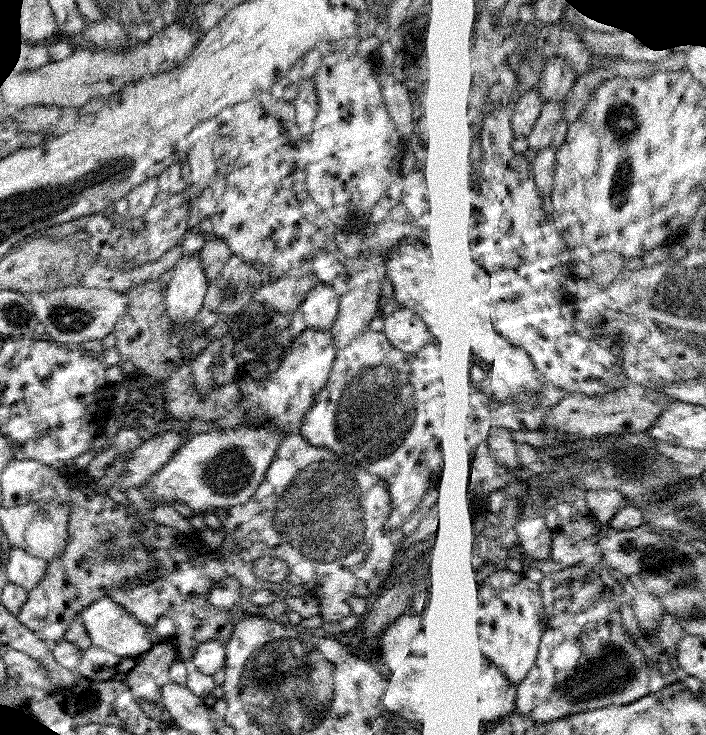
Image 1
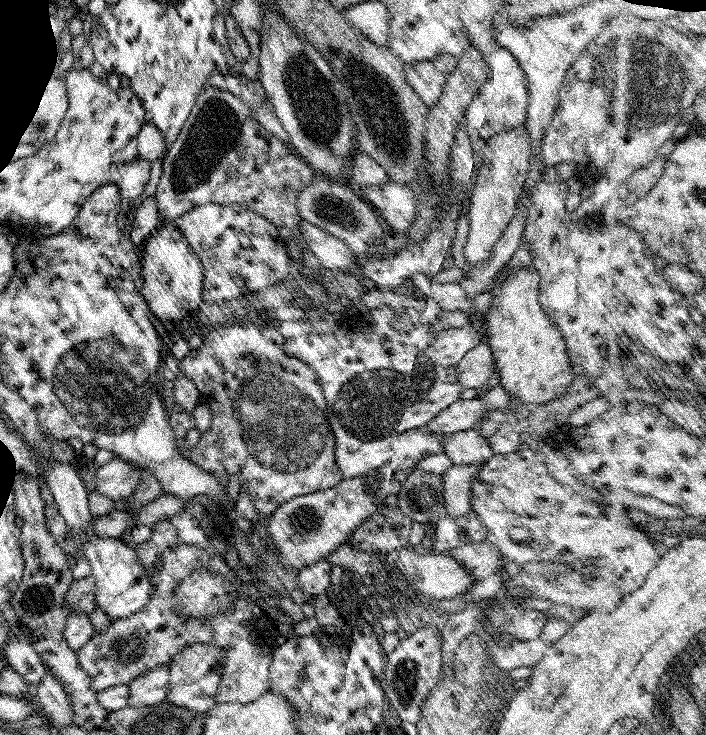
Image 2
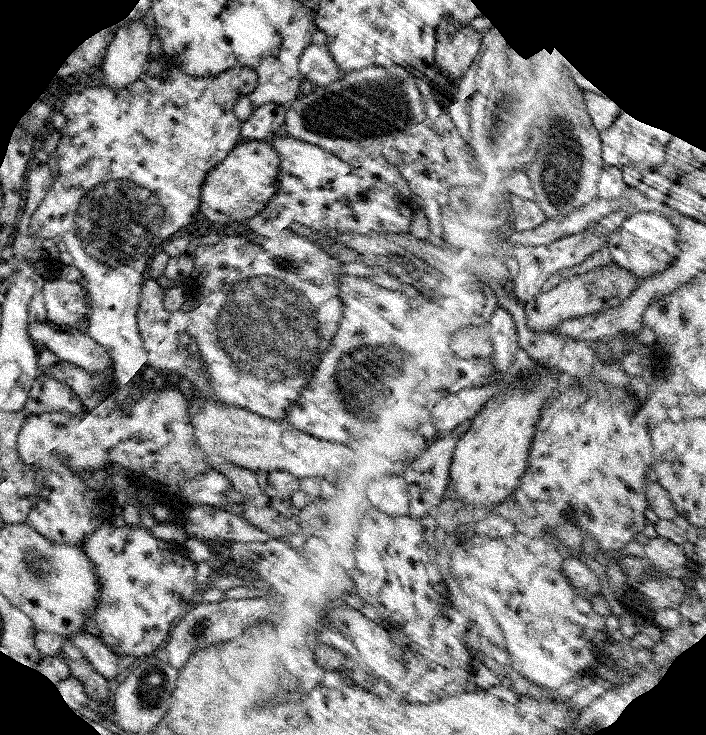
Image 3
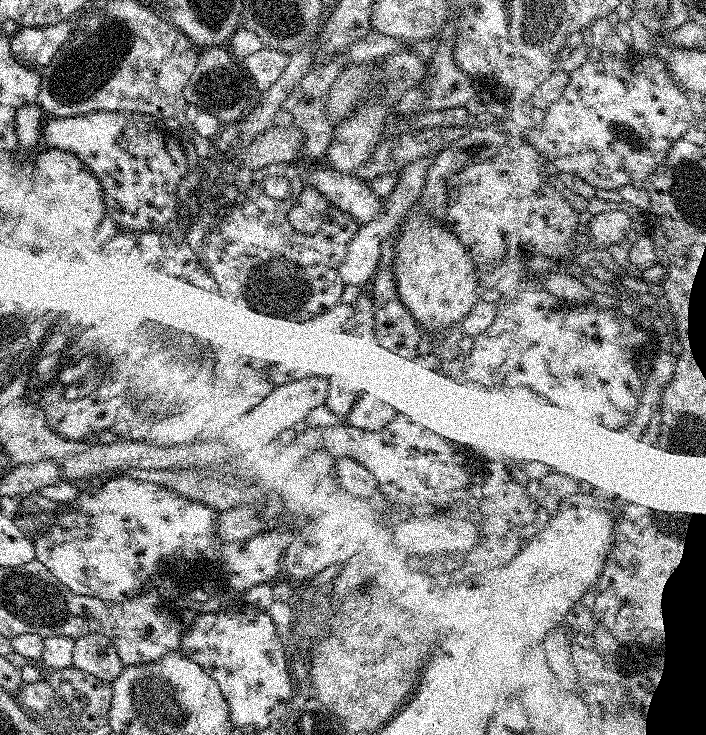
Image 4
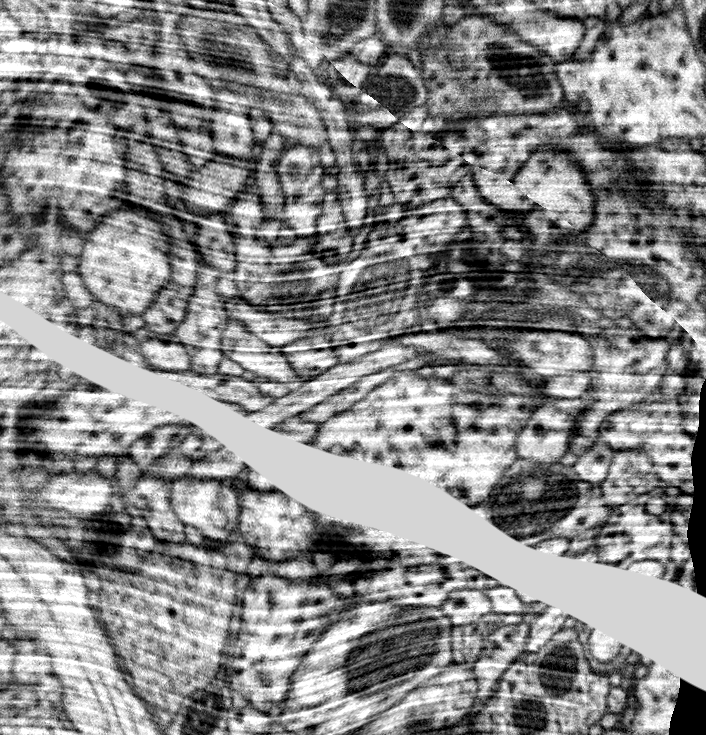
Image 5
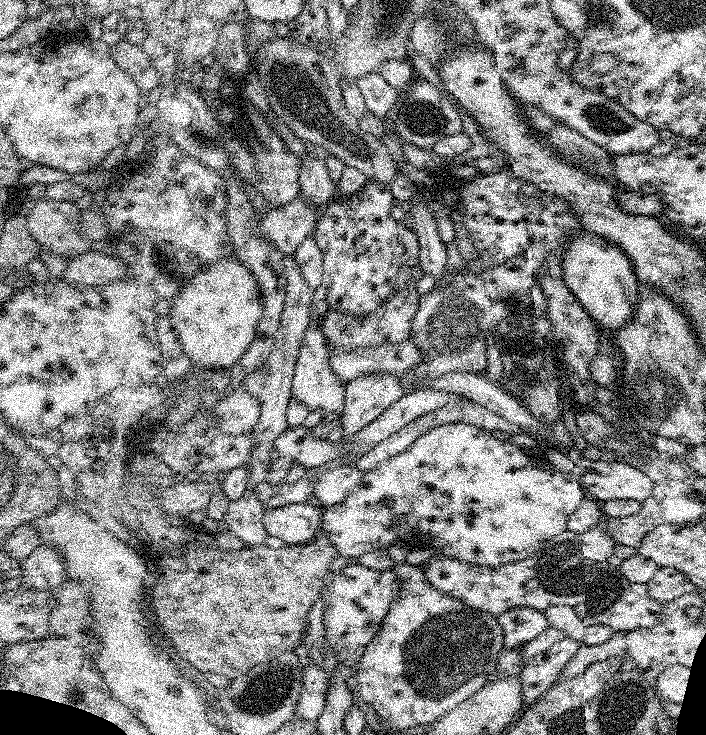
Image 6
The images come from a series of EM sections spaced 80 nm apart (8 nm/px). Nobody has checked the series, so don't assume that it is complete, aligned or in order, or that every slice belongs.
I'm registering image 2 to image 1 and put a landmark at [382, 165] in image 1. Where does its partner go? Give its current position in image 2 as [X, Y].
[630, 424]

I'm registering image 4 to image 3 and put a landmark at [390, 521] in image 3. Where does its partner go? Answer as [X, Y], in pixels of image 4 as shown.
[384, 429]

